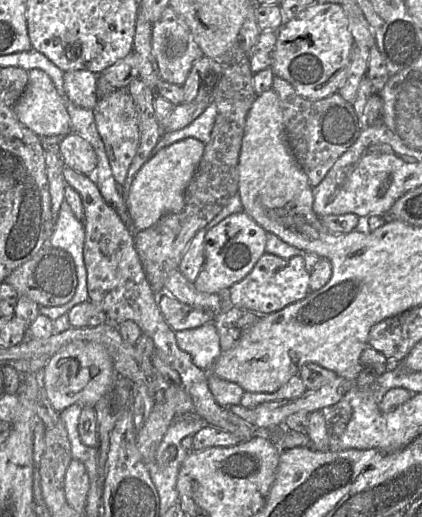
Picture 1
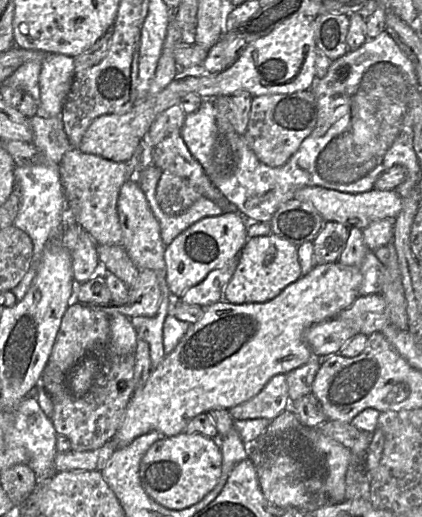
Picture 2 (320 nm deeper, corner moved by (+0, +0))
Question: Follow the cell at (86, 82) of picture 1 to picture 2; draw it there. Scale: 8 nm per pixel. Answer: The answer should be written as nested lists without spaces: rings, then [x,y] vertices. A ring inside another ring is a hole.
[[[48,54],[41,62],[39,75],[40,105],[37,115],[52,118],[62,114],[63,106],[76,74],[74,58]]]

